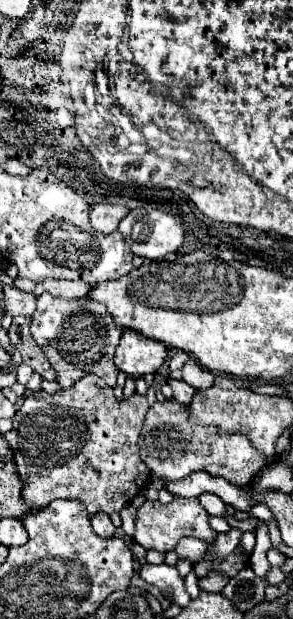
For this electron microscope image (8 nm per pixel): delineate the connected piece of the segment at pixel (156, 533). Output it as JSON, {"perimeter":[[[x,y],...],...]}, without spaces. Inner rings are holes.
{"perimeter":[[[174,498],[168,506],[162,506],[158,500],[146,500],[136,514],[136,532],[132,536],[134,542],[144,546],[146,550],[170,552],[176,548],[178,540],[184,536],[194,536],[200,540],[214,542],[216,534],[208,526],[209,515],[196,498]]]}

